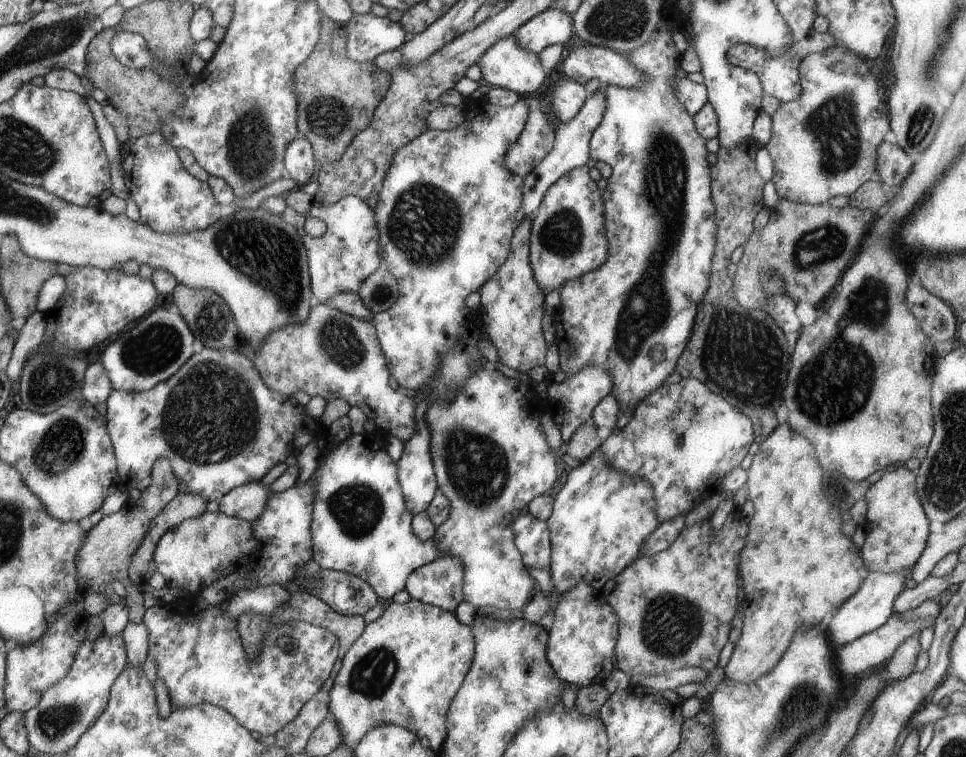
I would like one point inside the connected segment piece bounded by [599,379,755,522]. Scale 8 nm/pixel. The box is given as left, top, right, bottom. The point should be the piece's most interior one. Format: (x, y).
(683, 438)

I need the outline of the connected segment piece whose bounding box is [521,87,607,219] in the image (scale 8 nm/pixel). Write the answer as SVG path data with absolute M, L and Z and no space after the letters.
M604 87L598 89L590 98L587 98L578 111L578 114L570 122L562 123L559 126L553 149L547 154L542 163L538 164L530 175L523 179L524 200L521 203L521 211L525 218L532 218L534 211L538 210L545 192L562 175L575 168L584 166L591 157L591 136L599 128L599 124L604 120L604 113L607 110L607 92Z

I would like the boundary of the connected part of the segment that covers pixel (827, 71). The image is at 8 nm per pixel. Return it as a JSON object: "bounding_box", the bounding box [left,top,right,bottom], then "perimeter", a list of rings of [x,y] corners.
{"bounding_box":[764,44,891,205],"perimeter":[[[842,44],[828,47],[823,51],[817,53],[810,53],[805,56],[799,64],[799,81],[801,84],[802,94],[793,101],[782,103],[780,108],[776,109],[771,117],[773,118],[772,136],[771,139],[765,144],[764,148],[768,149],[768,152],[772,155],[773,162],[775,164],[775,172],[773,173],[772,182],[774,182],[777,191],[781,198],[790,199],[799,203],[808,203],[811,205],[827,204],[830,198],[835,196],[850,196],[857,188],[860,188],[861,184],[868,182],[876,178],[877,172],[877,156],[876,149],[878,145],[884,140],[886,132],[891,130],[889,125],[889,112],[887,102],[884,98],[881,98],[878,93],[880,86],[876,77],[872,75],[868,64],[865,63],[864,58],[857,55],[853,50],[844,47]]]}

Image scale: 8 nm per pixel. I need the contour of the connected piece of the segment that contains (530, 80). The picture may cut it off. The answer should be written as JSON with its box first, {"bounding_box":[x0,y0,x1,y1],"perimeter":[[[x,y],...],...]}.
{"bounding_box":[478,34,548,94],"perimeter":[[[513,34],[500,39],[498,43],[490,47],[479,60],[478,66],[483,74],[482,83],[504,87],[516,91],[518,94],[538,92],[538,88],[544,84],[544,80],[548,76],[538,55],[520,48]]]}

